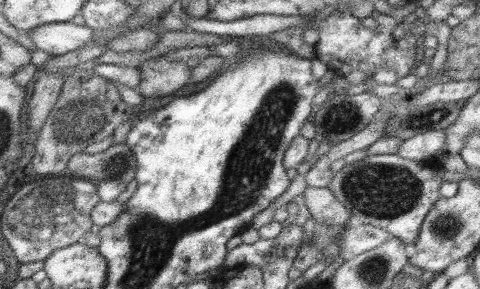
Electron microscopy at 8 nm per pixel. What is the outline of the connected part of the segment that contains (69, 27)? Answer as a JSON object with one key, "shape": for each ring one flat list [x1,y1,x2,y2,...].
{"shape":[[73,22,44,23,27,35,36,49,50,54,50,57,68,53,92,41,92,30]]}

